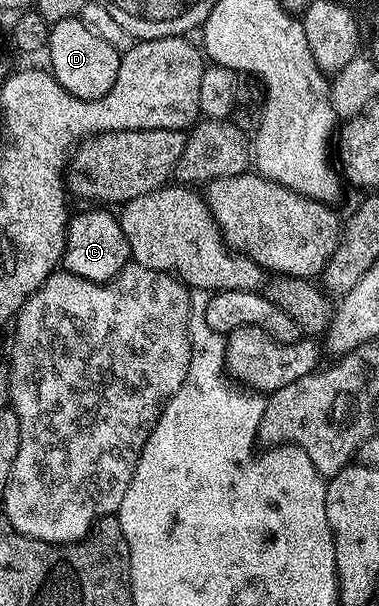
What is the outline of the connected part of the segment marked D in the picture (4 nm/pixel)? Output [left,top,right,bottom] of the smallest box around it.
[46,18,121,101]

